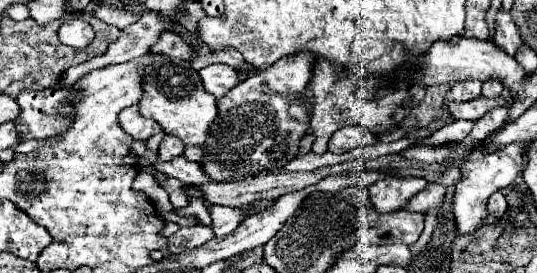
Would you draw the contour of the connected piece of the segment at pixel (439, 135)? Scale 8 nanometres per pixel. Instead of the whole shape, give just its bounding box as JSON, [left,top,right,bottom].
[426,120,474,144]

